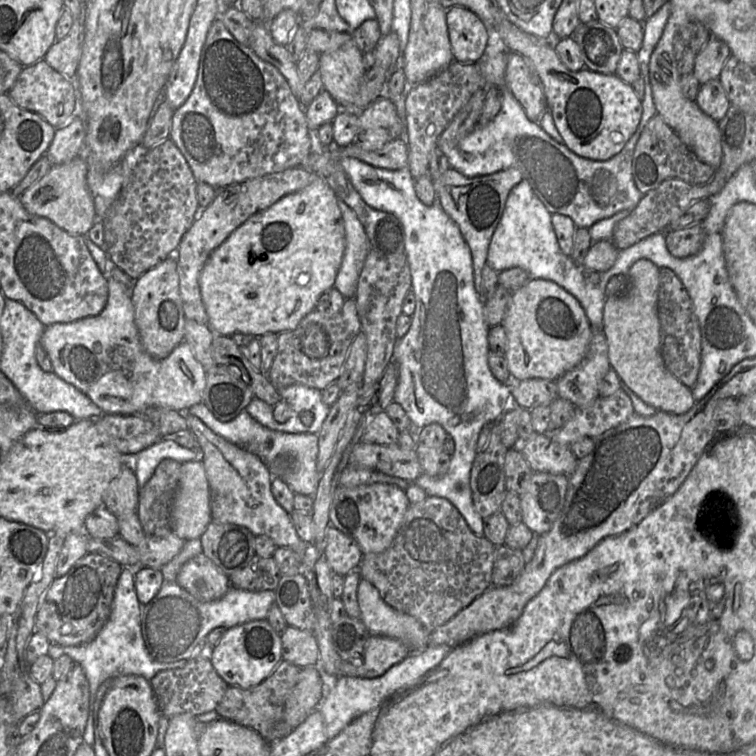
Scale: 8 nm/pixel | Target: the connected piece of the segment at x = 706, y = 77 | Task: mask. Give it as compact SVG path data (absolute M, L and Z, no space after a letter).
M711 36L702 51L696 55L692 74L699 83L717 79L726 62L731 56L731 50L726 42Z

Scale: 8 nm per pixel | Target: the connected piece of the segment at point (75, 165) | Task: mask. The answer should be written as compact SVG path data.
M81 155L73 158L67 163L52 165L49 171L42 178L19 195L19 200L28 213L48 219L56 226L72 235L86 236L97 220L93 197L87 185L87 172L87 162Z

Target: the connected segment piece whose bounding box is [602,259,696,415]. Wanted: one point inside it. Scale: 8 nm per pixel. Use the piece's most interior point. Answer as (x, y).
(631, 325)

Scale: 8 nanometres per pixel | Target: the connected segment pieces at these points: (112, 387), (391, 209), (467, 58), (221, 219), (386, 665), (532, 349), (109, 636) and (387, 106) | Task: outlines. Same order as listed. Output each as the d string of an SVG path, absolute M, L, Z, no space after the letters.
M107 276L106 279L108 300L99 315L45 327L40 344L51 361L53 373L84 393L101 409L103 414L138 415L150 407L167 408L184 413L193 405L201 403L206 386L207 370L196 359L189 344L182 341L168 357L161 360L148 355L142 347L135 323L130 290L112 276Z
M345 157L341 165L353 187L370 207L394 214L402 224L406 255L410 272L416 308L411 316L408 332L399 339L393 353L393 361L398 367L398 384L394 401L400 404L414 430L433 424L440 424L455 442L450 466L442 478L432 478L422 474L412 484L421 487L428 497L436 496L450 501L461 513L471 531L479 538L484 537L484 519L475 510L470 487L470 474L477 455L477 442L480 432L486 425L499 421L502 415L513 406L511 386L499 382L488 365L489 325L484 314L484 303L479 298L474 285L471 251L465 242L458 225L447 215L439 203L431 206L423 204L415 192L415 180L408 168L387 170L374 167L356 158Z
M463 6L447 9L446 21L454 60L464 63L480 61L489 39L484 22Z
M295 167L251 179L229 186L230 193L219 191L214 201L203 211L198 212L195 221L181 239L179 247L173 255L177 260L179 289L186 319L200 324L208 324L208 316L201 297L199 278L211 253L251 216L268 209L282 197L304 189L316 179L316 176L318 175L308 169Z
M371 635L360 656L341 662L339 676L376 678L403 661L409 654L410 650L401 641Z
M538 278L512 292L501 325L507 336L505 359L514 382L531 378L556 381L584 359L593 335L579 301L555 282Z
M124 567L115 587L109 618L92 641L79 646L59 646L50 644L48 649L48 655L53 660L66 654L73 662L78 663L85 673L89 684L91 701L88 719L83 734L83 742L90 746L93 746L94 744L94 699L99 686L106 680L121 675L138 675L149 681L157 672L148 669L148 667L152 667L150 663L141 662L144 658L140 657L141 647L144 646L144 641L141 629L136 627L135 617L133 617L133 614L136 614L136 618L138 615L138 606L134 597L135 591L133 582L134 569Z
M379 97L358 113L359 132L354 143L368 150L382 148L385 144L404 137L404 121L398 115L395 104Z

